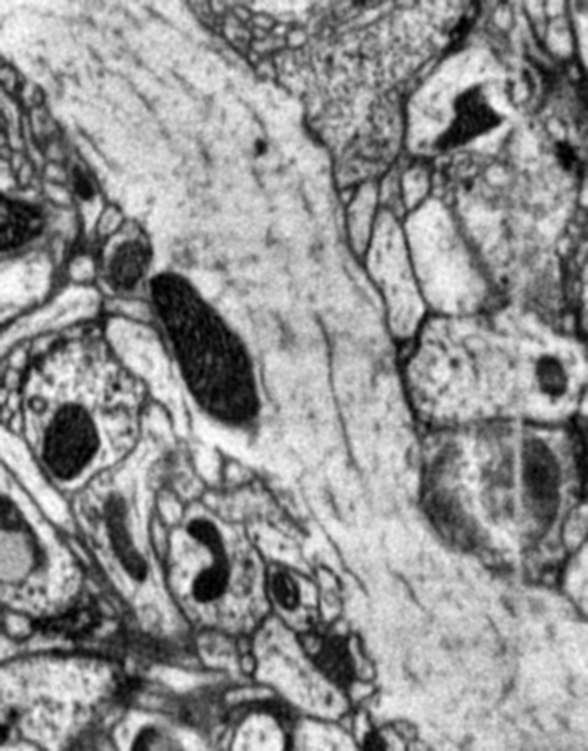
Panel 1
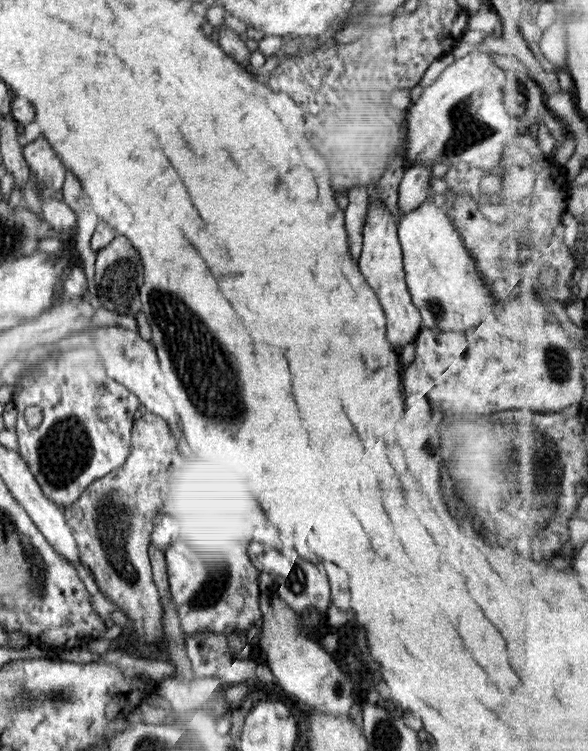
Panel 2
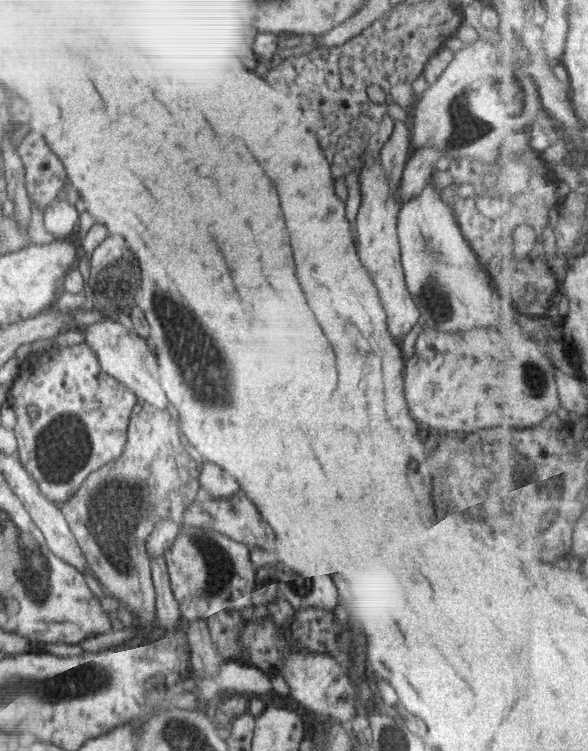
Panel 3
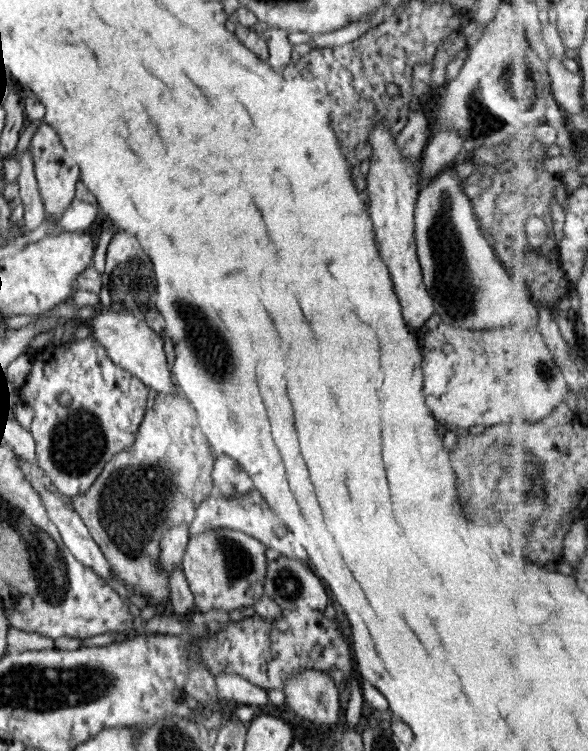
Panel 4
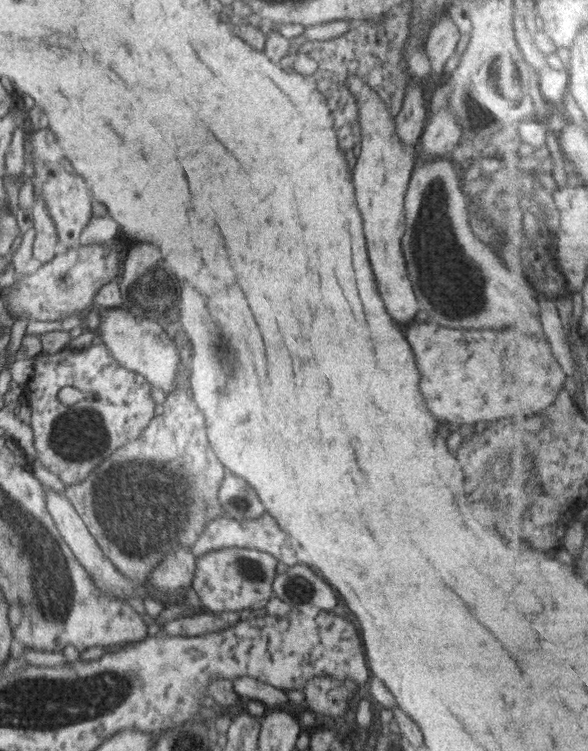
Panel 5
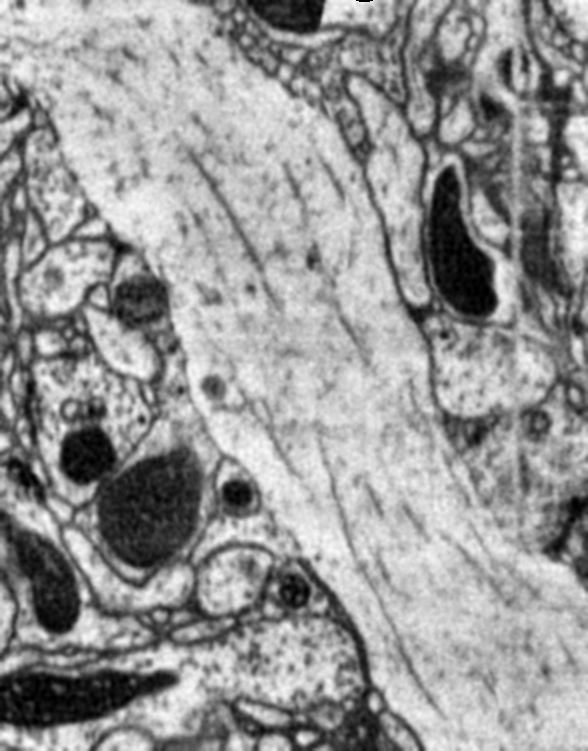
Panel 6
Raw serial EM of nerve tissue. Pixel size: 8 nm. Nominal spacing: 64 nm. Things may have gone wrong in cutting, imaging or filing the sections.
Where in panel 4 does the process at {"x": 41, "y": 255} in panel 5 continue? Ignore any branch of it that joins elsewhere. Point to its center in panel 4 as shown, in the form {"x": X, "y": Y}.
{"x": 34, "y": 213}

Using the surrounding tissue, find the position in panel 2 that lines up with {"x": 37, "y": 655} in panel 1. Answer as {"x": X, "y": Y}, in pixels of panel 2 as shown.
{"x": 29, "y": 666}

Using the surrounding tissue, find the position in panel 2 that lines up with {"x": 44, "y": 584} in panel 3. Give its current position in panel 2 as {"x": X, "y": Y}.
{"x": 48, "y": 589}

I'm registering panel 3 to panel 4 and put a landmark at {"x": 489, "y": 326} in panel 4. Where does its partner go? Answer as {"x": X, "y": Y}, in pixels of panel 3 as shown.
{"x": 477, "y": 332}

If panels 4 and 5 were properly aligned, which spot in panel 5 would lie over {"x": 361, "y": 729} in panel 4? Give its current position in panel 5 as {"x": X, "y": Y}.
{"x": 369, "y": 726}

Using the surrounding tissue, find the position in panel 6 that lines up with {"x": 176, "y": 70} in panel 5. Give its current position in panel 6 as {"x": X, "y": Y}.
{"x": 188, "y": 88}

